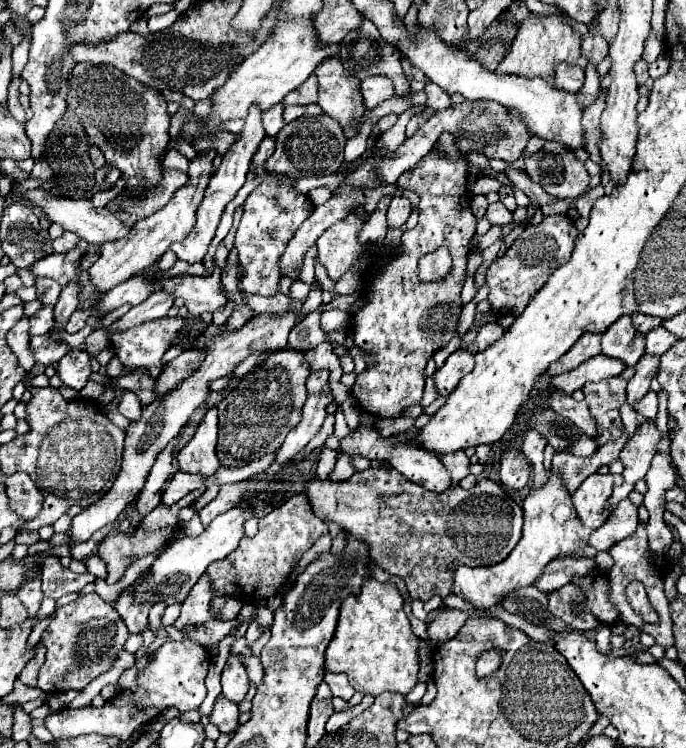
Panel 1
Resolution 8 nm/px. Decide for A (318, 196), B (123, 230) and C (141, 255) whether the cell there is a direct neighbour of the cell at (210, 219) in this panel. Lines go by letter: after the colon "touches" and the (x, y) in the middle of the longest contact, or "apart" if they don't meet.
A: apart
B: apart
C: touches (195, 213)

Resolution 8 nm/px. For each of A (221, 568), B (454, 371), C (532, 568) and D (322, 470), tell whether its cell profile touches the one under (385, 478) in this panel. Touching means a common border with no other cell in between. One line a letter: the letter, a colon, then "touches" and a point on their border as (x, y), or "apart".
A: touches (311, 508)
B: apart
C: touches (496, 562)
D: touches (321, 478)

